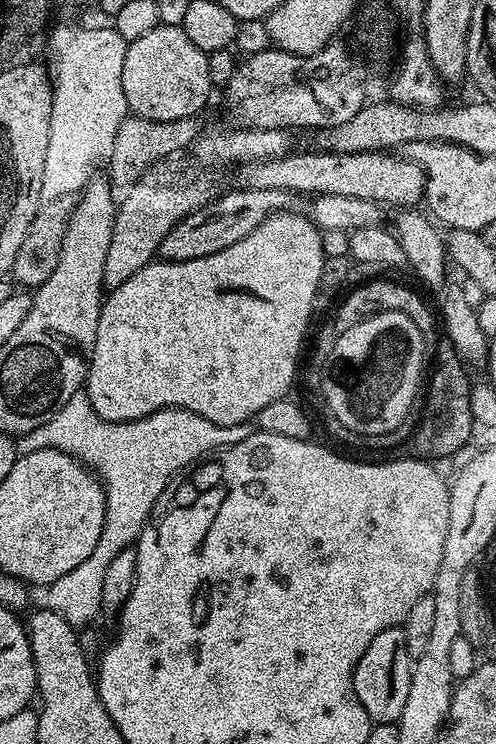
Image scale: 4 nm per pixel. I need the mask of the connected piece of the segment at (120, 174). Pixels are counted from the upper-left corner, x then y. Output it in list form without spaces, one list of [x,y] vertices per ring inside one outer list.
[[[127,115],[116,132],[112,156],[106,165],[110,170],[108,178],[112,181],[113,187],[120,192],[128,191],[153,164],[169,159],[168,156],[182,149],[189,149],[202,132],[198,121],[196,116],[187,116],[170,122],[154,122],[141,116]]]

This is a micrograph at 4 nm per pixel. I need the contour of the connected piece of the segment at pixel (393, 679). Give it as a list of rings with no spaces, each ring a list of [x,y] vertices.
[[[403,627],[382,630],[382,634],[378,634],[378,638],[374,638],[370,646],[366,646],[366,654],[362,654],[352,677],[354,694],[358,694],[358,702],[362,702],[373,725],[395,725],[399,720],[402,706],[406,706],[406,698],[410,695],[413,663],[413,657],[408,654]]]

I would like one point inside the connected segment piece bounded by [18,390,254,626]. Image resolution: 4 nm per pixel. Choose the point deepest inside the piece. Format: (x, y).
(136, 460)

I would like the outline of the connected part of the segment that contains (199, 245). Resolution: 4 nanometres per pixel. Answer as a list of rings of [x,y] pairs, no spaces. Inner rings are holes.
[[[247,186],[237,187],[237,192],[217,195],[198,210],[194,210],[182,222],[178,222],[166,238],[162,238],[158,256],[170,262],[190,262],[194,258],[206,258],[206,254],[218,254],[234,242],[242,242],[250,230],[254,230],[264,219],[275,212],[293,207],[293,193],[282,190],[254,190]],[[220,196],[220,197],[219,197]]]

